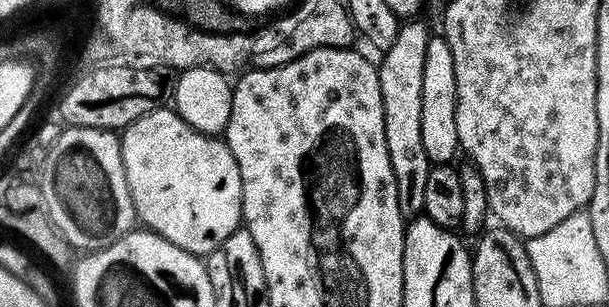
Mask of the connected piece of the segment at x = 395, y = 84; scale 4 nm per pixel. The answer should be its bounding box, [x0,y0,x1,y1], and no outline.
[377,17,431,219]

